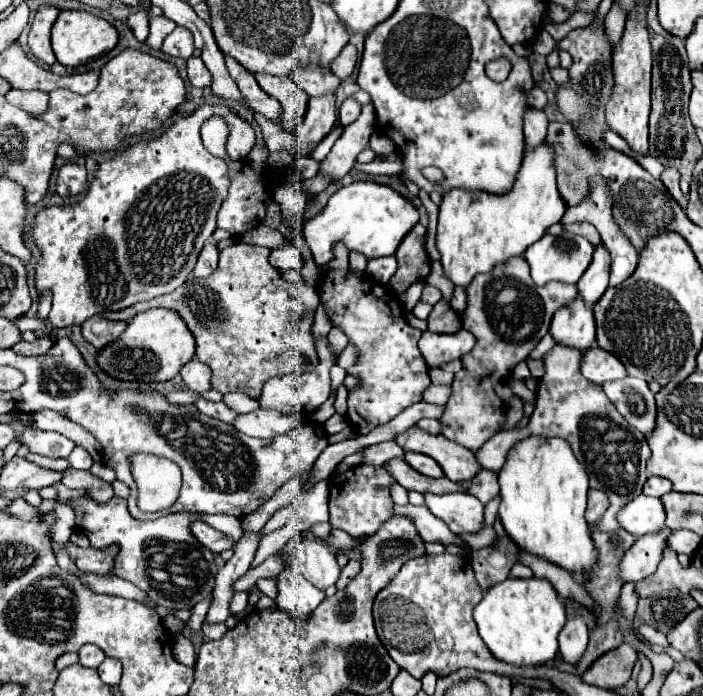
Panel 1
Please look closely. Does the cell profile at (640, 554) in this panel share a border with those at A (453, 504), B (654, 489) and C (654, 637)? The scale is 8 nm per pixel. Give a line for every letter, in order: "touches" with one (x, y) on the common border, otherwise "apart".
A: apart
B: apart
C: apart

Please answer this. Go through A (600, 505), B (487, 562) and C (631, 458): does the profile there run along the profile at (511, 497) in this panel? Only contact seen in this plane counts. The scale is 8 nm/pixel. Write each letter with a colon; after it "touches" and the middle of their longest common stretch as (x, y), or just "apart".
A: touches (585, 511)
B: touches (507, 534)
C: touches (551, 437)

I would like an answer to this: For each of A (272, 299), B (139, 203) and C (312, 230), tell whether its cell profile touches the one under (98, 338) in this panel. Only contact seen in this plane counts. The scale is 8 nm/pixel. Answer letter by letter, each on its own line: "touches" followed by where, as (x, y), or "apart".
A: touches (114, 319)
B: touches (92, 317)
C: apart

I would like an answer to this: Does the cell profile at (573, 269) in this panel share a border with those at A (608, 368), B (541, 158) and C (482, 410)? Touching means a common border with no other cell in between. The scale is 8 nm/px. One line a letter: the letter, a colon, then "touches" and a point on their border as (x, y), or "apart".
A: apart
B: touches (533, 243)
C: touches (548, 282)

